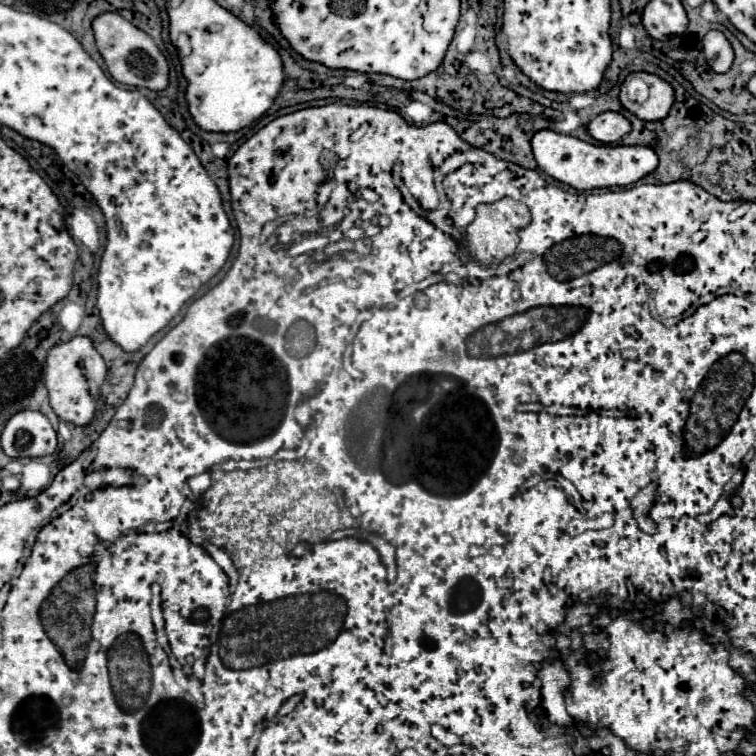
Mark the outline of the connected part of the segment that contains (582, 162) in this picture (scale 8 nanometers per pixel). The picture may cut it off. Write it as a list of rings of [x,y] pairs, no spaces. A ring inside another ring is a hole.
[[[539,131],[533,135],[533,155],[537,165],[557,181],[571,185],[581,191],[599,189],[599,187],[615,187],[615,185],[631,185],[643,179],[657,167],[657,155],[649,147],[625,147],[625,145],[591,145],[571,135],[561,135],[555,131]]]

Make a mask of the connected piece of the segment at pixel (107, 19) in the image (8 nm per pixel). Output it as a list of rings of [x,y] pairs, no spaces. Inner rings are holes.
[[[105,11],[91,21],[91,29],[95,33],[95,45],[107,65],[111,77],[123,85],[145,87],[151,91],[161,91],[169,83],[169,65],[163,53],[157,49],[153,39],[123,19],[117,11]]]

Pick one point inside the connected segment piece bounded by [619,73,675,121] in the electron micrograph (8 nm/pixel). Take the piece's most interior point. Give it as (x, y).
(661, 98)

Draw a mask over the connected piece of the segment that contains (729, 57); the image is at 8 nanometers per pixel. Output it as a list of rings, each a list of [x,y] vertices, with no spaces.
[[[709,31],[703,39],[703,55],[715,73],[729,71],[733,63],[733,47],[721,31]]]

